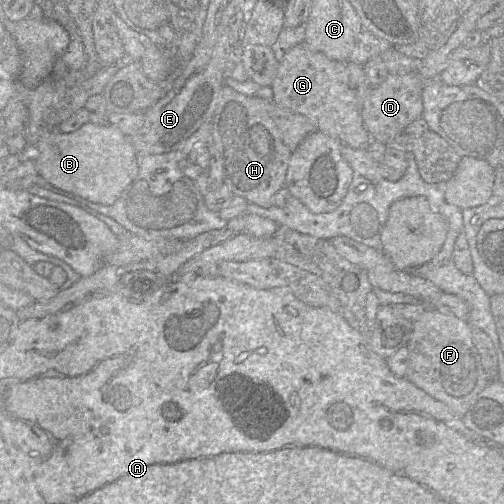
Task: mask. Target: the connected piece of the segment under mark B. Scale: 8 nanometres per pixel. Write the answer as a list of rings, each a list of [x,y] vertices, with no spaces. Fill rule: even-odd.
[[[88,122],[71,133],[44,133],[36,146],[36,169],[53,185],[102,205],[112,205],[136,178],[138,154],[119,127]]]

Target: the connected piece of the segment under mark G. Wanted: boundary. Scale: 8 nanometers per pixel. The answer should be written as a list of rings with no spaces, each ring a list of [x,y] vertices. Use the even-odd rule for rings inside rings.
[[[302,42],[291,48],[279,62],[270,87],[272,101],[277,106],[306,116],[316,131],[332,136],[342,145],[367,148],[372,140],[363,125],[360,102],[349,87],[347,62],[332,60]]]

